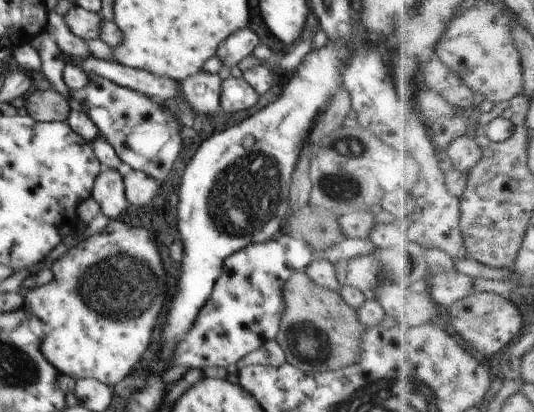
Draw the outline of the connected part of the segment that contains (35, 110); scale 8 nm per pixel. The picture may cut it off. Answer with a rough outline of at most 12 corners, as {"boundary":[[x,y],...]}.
{"boundary":[[53,88],[23,98],[36,122],[66,123],[74,106]]}

